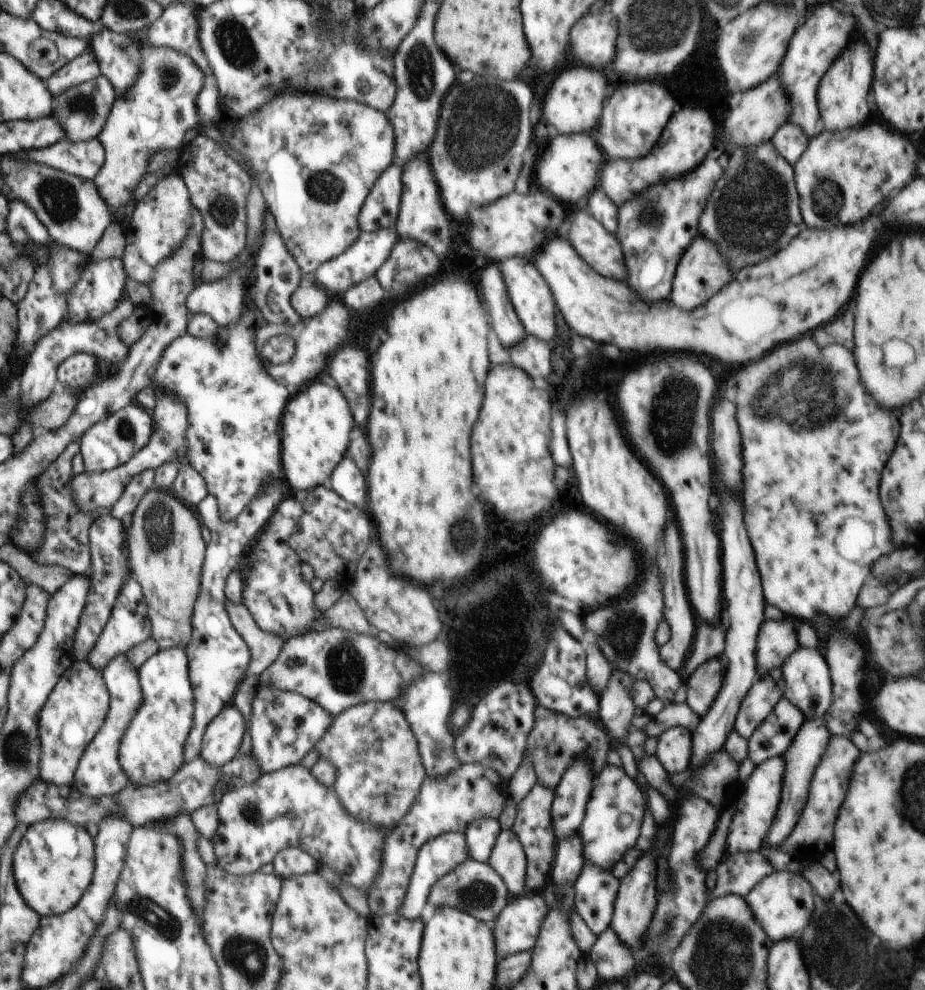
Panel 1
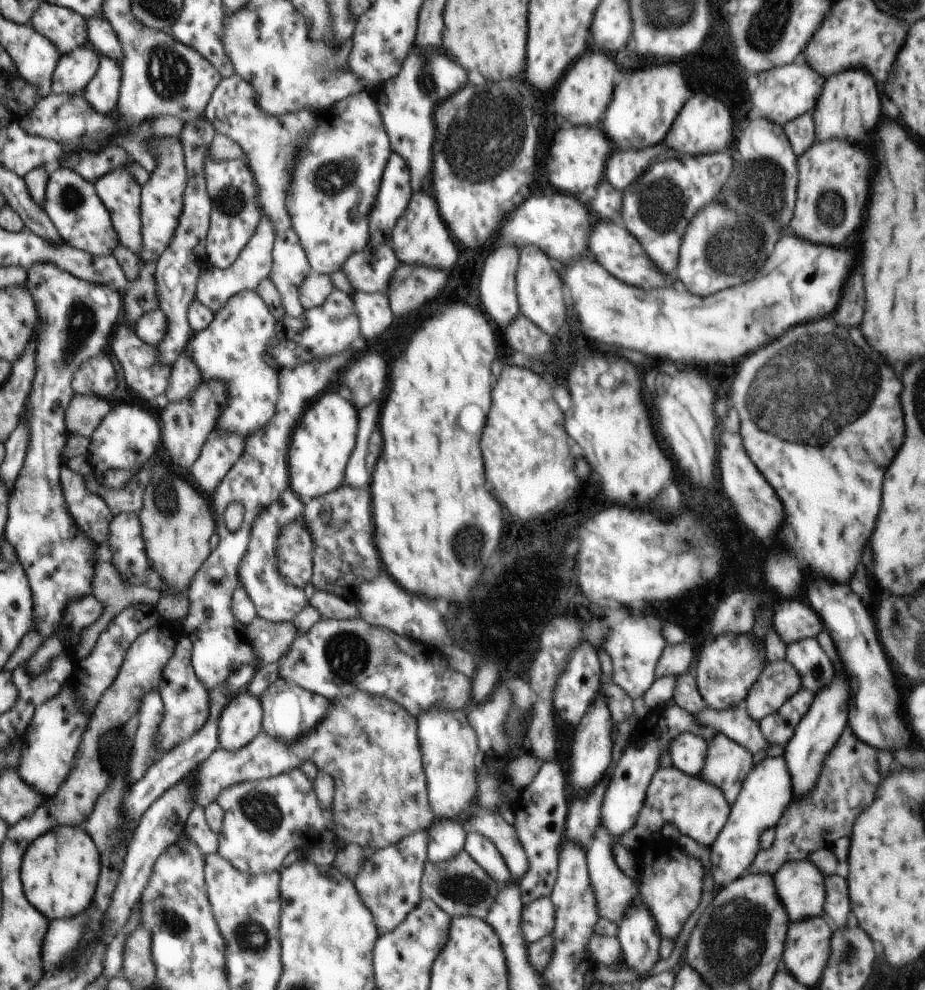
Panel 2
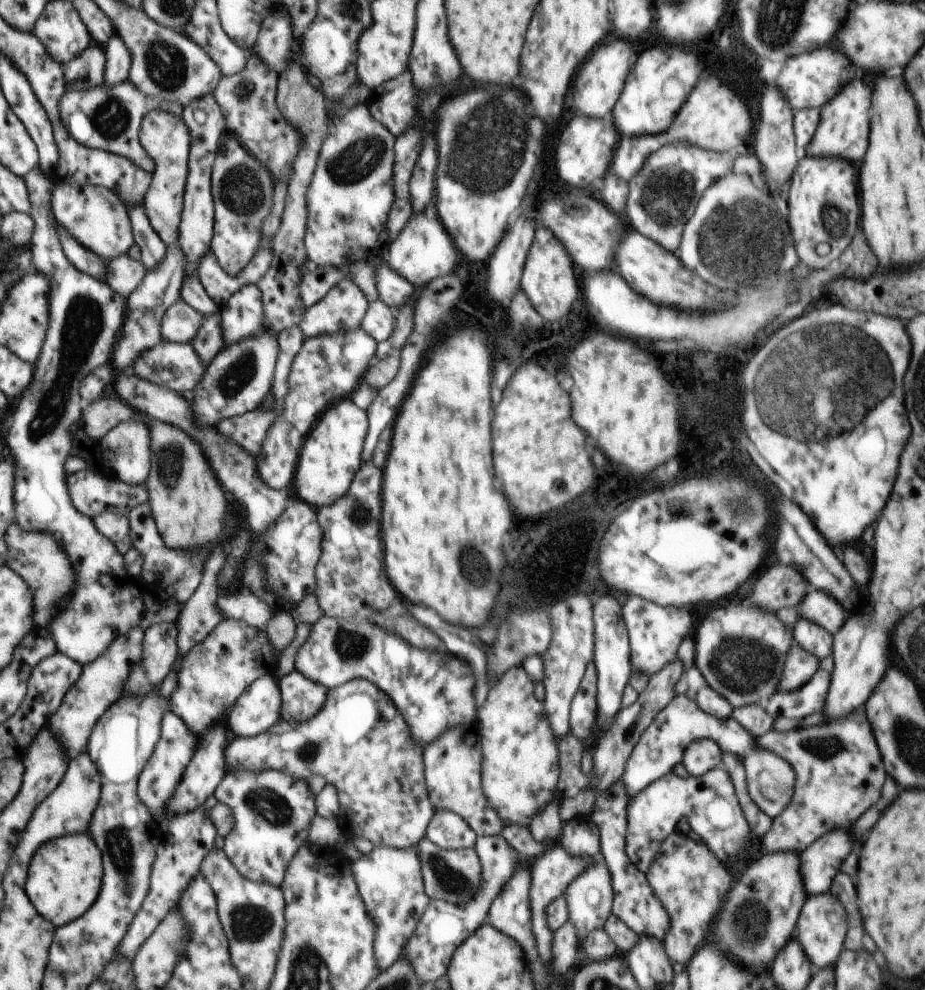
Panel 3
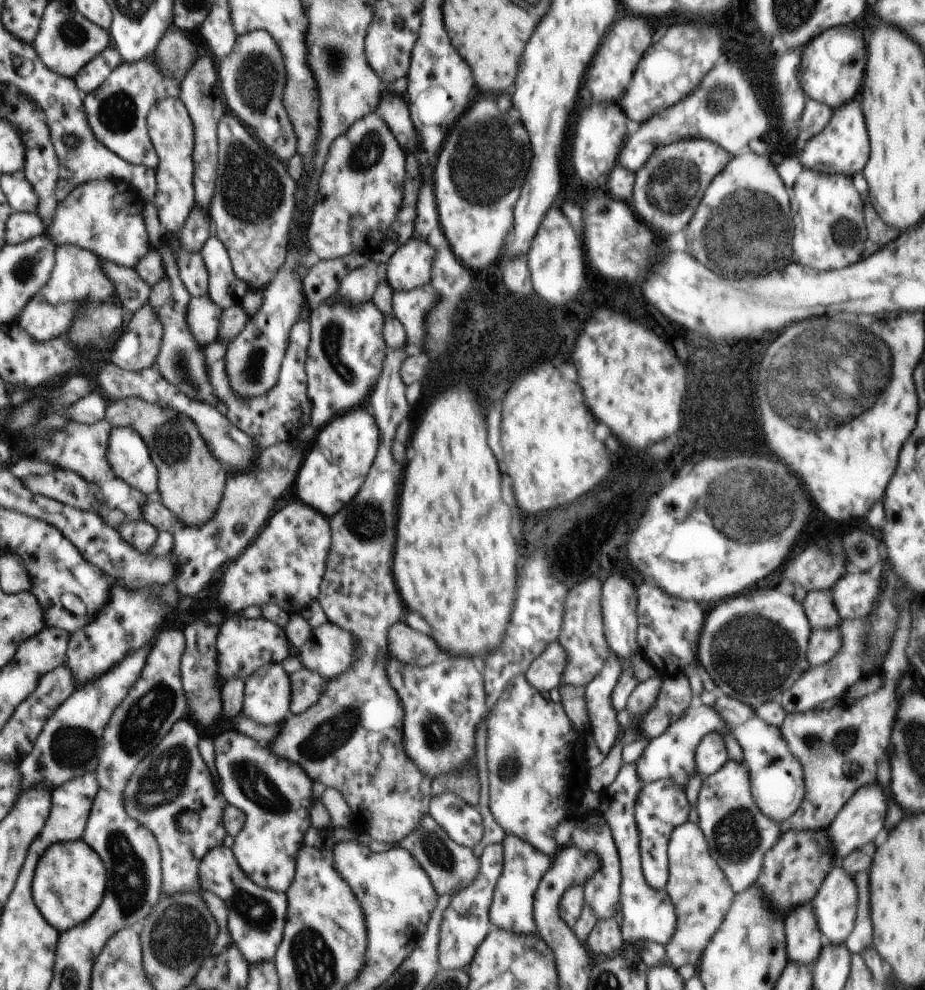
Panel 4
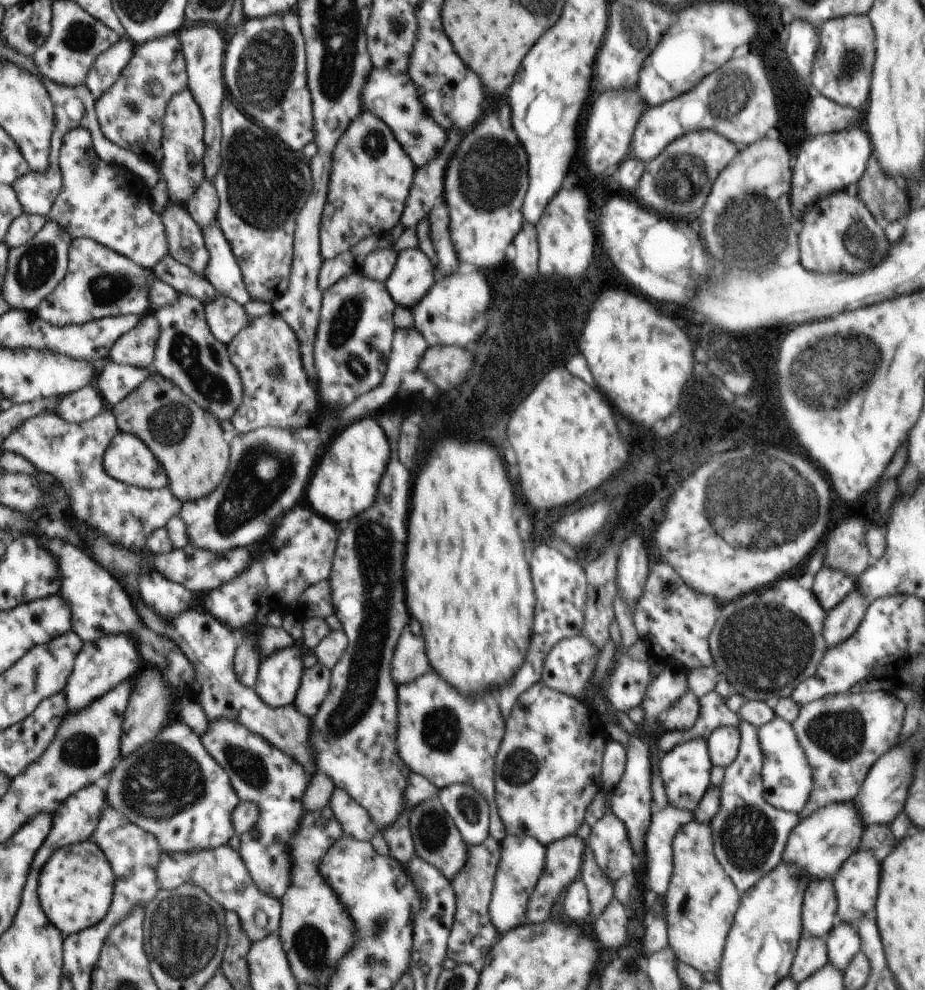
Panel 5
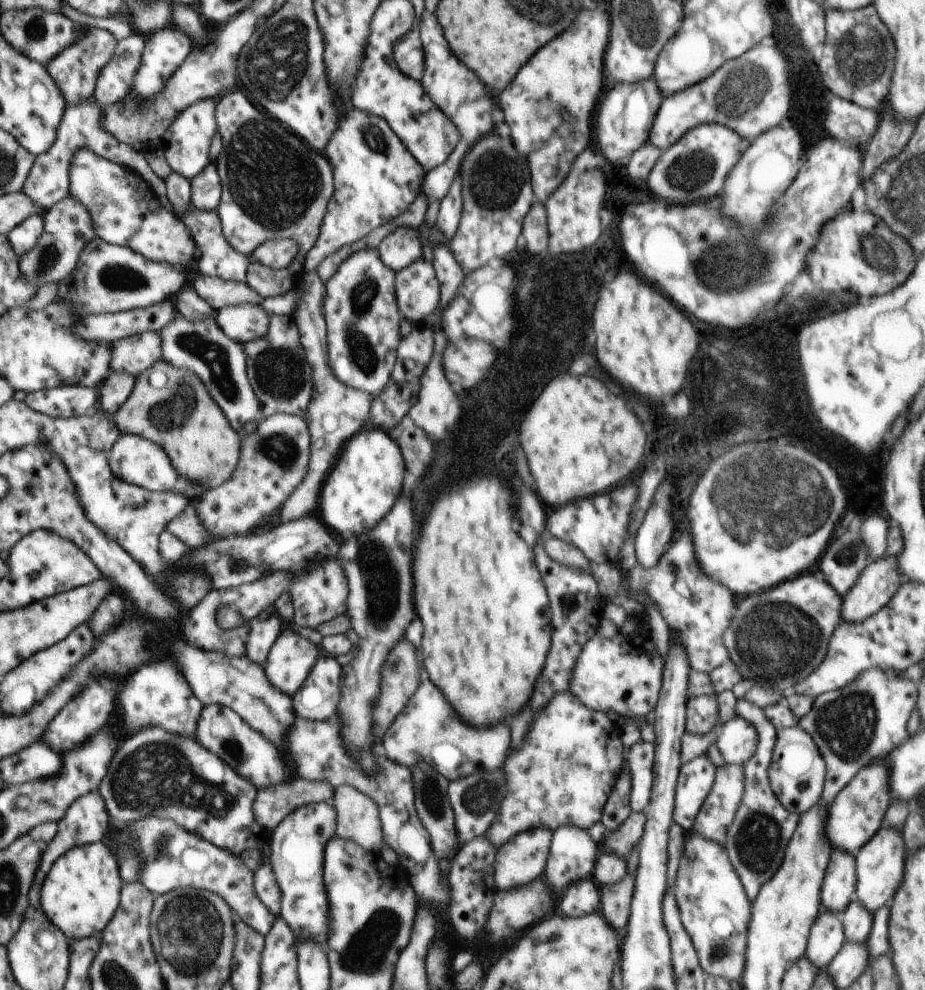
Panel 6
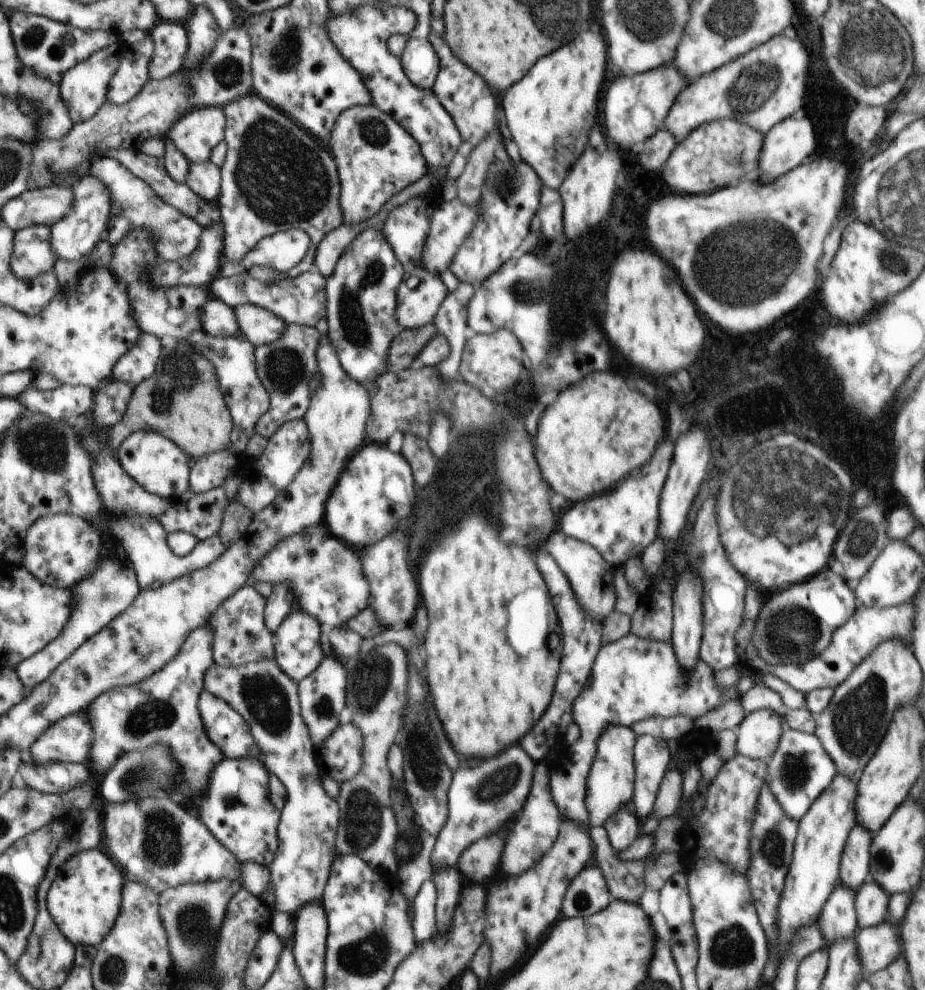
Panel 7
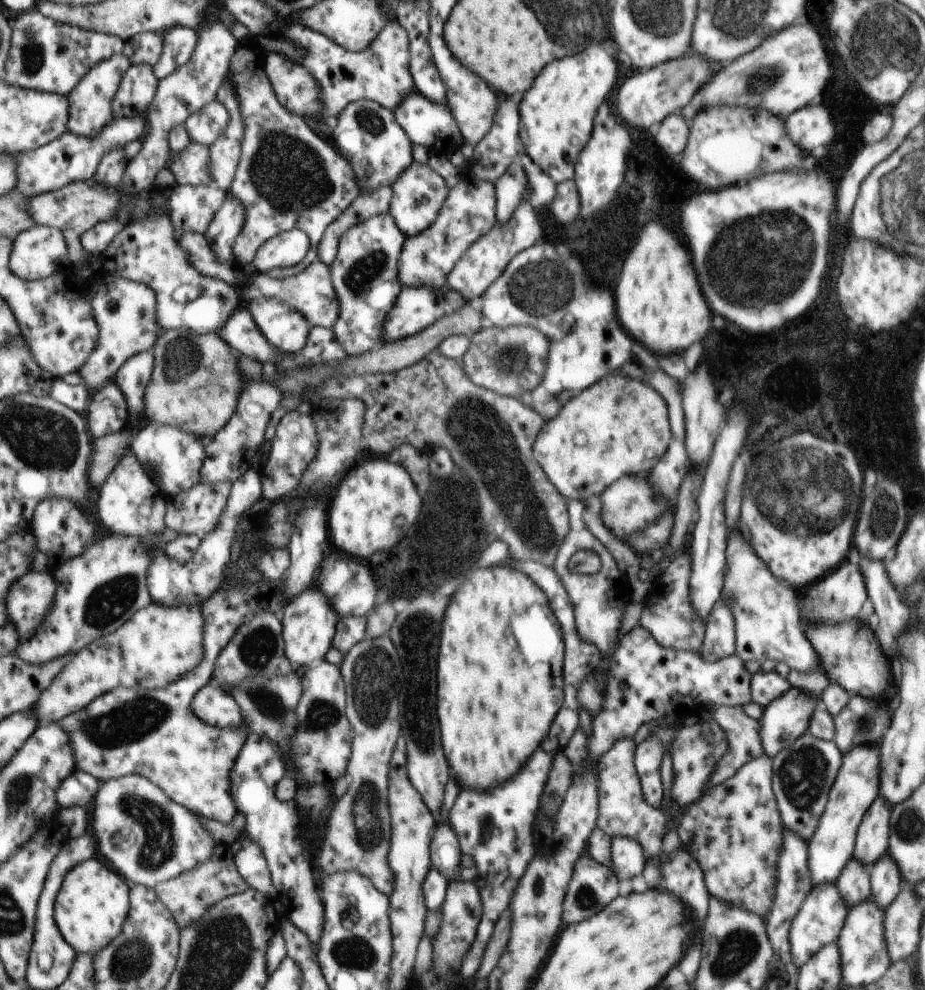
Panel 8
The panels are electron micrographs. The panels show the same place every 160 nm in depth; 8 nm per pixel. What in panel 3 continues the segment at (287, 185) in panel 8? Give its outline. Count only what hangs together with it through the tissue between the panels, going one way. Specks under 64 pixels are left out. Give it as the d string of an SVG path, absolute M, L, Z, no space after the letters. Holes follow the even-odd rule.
M224 130L219 138L219 150L220 147L211 172L215 221L210 250L224 272L236 276L242 269L248 268L256 252L264 248L265 234L261 228L274 204L276 182L271 172L232 133Z

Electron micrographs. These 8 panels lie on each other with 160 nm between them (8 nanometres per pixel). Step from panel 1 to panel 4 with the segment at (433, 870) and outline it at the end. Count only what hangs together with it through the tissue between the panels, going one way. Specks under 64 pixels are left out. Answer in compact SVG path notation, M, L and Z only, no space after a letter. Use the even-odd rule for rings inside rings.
M445 791L433 795L429 804L432 818L459 845L473 849L484 834L482 815L461 796Z

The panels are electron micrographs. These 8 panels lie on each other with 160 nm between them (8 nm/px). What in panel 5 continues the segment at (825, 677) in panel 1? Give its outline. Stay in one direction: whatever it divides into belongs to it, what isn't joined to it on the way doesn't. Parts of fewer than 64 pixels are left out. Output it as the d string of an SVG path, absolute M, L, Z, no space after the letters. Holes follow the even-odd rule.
M829 566L822 567L816 574L811 588L820 604L827 610L839 605L857 588L856 578L844 571Z

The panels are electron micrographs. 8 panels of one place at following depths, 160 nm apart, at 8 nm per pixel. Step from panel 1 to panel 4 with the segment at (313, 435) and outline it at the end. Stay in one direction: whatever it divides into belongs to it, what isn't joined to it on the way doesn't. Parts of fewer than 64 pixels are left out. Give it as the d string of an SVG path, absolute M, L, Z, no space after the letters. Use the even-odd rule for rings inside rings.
M355 409L332 419L328 426L316 432L316 438L304 454L296 477L298 498L314 510L332 518L342 507L348 506L366 480L377 455L380 431L374 417L366 410Z

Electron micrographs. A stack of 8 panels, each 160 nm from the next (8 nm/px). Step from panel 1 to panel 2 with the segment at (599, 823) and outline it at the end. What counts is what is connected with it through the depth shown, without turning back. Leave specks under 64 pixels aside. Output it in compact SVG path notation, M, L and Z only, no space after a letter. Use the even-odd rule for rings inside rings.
M660 705L654 707L651 713L652 717L632 732L622 760L618 762L618 766L612 774L612 780L610 780L610 786L608 786L604 804L602 804L602 824L606 828L610 828L614 836L620 836L620 834L624 834L624 830L630 830L634 826L638 812L644 804L648 784L650 784L654 772L658 770L660 755L669 750L670 743L675 737L682 733L690 733L702 737L709 743L715 739L717 733L712 726L700 724L694 713L688 712L678 705L670 707ZM654 715L656 719L653 717Z

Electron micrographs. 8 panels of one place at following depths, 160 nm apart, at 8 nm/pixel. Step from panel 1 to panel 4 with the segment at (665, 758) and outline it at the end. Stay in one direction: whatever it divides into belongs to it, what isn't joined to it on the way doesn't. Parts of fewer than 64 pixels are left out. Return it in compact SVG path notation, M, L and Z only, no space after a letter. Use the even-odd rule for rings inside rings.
M708 733L697 746L695 763L698 774L714 774L729 759L725 737L720 733Z

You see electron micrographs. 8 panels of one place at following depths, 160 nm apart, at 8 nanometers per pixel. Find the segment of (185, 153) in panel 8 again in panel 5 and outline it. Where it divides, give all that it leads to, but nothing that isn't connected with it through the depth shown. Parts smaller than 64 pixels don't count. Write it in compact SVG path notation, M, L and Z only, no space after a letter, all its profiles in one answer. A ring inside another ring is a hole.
M205 178L185 207L201 230L216 220L219 196L213 181Z

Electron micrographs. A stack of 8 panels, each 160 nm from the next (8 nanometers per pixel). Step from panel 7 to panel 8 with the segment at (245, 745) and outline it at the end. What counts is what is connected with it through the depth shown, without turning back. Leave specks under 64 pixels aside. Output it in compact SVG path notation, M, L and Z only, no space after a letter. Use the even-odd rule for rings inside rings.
M216 682L202 687L193 696L190 708L192 714L202 722L219 729L235 727L243 722L240 707L234 697Z

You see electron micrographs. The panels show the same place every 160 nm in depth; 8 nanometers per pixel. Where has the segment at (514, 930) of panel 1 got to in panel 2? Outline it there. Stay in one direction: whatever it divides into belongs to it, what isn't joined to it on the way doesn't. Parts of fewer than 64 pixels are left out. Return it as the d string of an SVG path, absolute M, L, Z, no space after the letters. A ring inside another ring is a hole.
M550 897L539 898L523 906L521 929L527 942L534 942L553 934L555 906Z

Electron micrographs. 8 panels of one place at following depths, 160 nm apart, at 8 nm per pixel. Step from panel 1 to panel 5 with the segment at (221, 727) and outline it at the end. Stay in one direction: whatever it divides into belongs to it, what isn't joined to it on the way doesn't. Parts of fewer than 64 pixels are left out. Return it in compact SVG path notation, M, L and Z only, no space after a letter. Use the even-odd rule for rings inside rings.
M292 645L261 660L255 691L267 705L293 704L305 669L302 658L302 650Z

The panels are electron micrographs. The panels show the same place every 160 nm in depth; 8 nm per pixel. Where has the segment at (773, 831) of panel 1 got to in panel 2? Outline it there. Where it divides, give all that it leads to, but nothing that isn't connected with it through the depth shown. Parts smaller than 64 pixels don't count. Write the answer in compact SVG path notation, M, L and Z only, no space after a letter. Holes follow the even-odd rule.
M824 630L818 634L818 640L822 644L822 648L826 650L826 654L830 656L830 660L834 662L834 678L828 684L828 688L820 690L820 694L816 694L816 700L812 702L808 714L802 718L802 722L795 728L793 737L789 740L785 759L789 766L793 782L793 800L801 799L807 795L811 788L814 788L814 782L818 780L822 763L825 756L828 756L830 746L836 744L836 740L842 734L842 728L846 726L846 714L848 714L848 696L850 696L850 688L848 688L848 676L842 674L840 668L840 660L838 660L838 650L834 648L834 640L830 638L830 634Z

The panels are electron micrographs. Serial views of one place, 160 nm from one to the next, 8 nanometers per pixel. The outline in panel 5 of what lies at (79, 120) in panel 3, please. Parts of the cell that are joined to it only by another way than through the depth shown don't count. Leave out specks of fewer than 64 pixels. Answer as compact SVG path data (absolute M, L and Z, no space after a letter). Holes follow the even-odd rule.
M176 33L137 45L120 78L96 101L104 136L114 144L136 153L143 161L160 167L165 108L175 94L187 88L187 80L182 44Z

